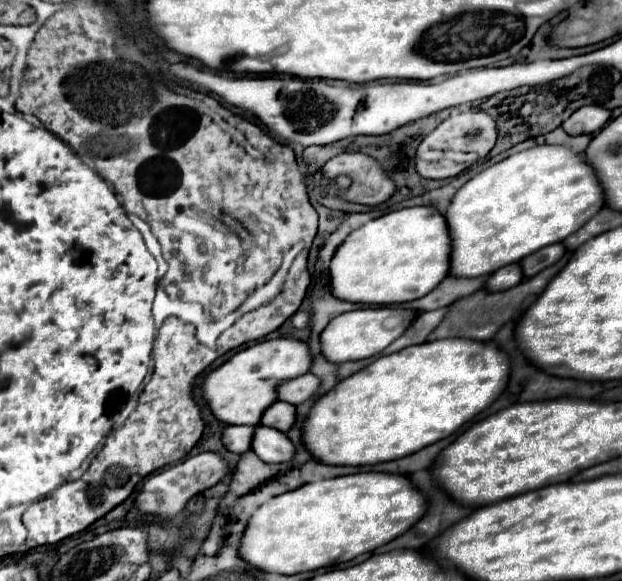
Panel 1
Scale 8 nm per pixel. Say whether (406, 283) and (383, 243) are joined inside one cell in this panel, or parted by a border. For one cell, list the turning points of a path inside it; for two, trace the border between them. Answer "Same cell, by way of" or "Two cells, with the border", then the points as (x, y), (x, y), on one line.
Same cell, by way of (389, 267)

